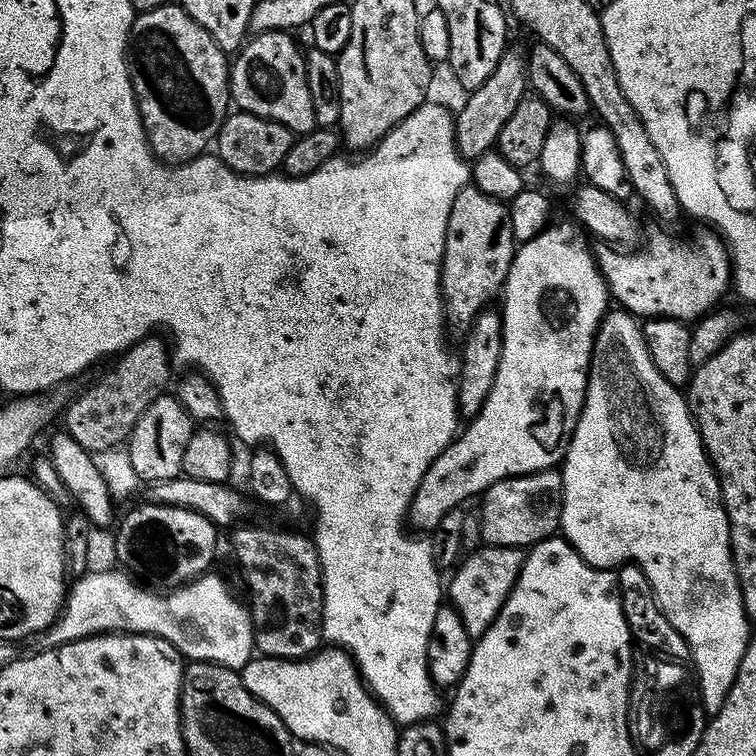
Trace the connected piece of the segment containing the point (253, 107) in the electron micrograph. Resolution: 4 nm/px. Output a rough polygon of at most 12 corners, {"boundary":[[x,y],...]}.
{"boundary":[[288,30],[257,32],[230,64],[241,112],[311,132],[306,56]]}

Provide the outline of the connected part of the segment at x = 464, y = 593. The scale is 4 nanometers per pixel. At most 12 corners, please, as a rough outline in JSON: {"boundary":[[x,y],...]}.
{"boundary":[[489,544],[459,561],[446,596],[469,636],[496,620],[525,549]]}

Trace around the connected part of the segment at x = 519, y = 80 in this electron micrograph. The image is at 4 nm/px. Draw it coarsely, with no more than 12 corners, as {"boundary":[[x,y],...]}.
{"boundary":[[505,51],[455,113],[461,157],[493,151],[528,87],[525,53]]}

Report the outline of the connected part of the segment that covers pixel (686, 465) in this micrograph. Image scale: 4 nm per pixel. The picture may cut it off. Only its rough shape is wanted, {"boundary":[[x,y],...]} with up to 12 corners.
{"boundary":[[609,310],[559,531],[639,565],[709,713],[748,649],[722,481]]}

